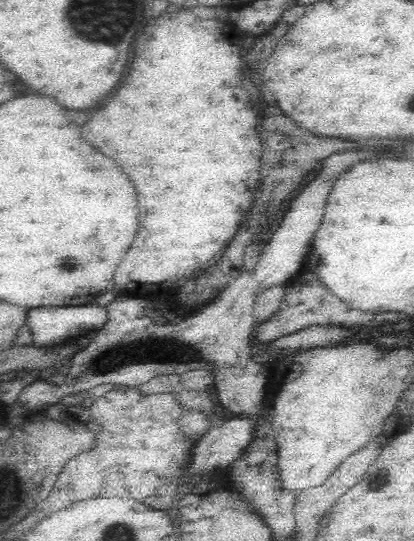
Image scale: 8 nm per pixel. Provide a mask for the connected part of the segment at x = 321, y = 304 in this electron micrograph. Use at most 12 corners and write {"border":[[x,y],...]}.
{"border":[[312,273],[286,284],[286,295],[257,346],[316,325],[381,335],[396,313],[348,309]]}

